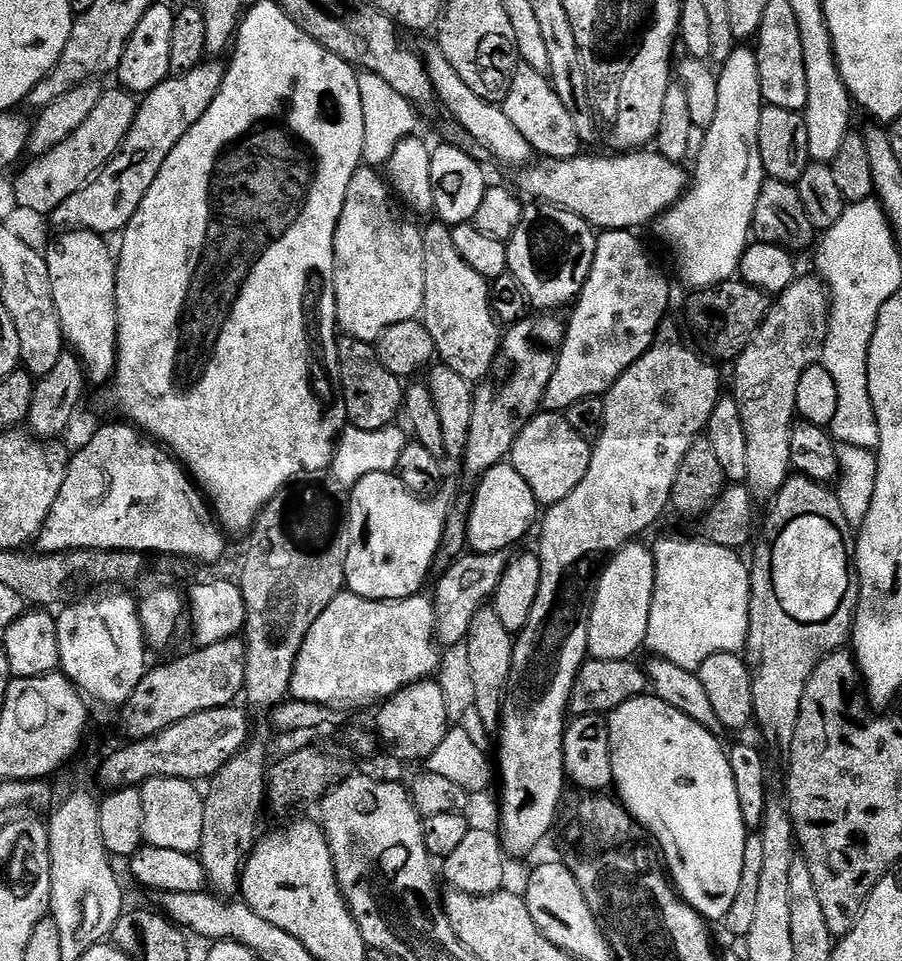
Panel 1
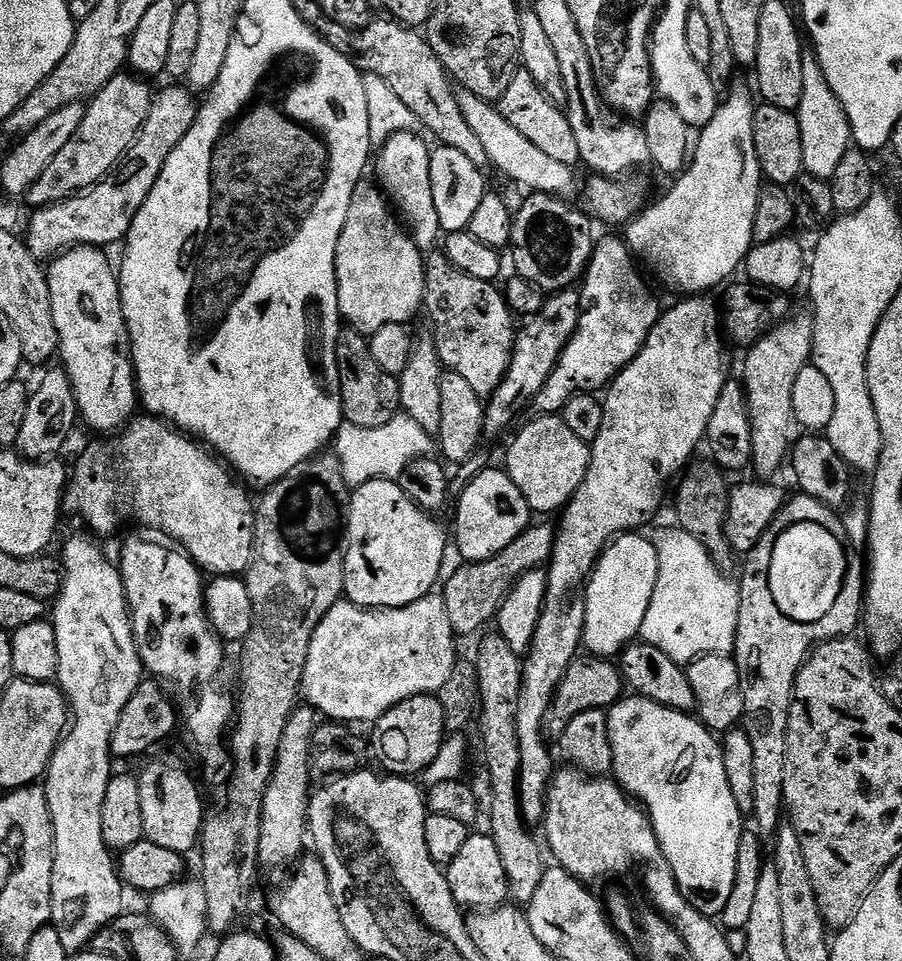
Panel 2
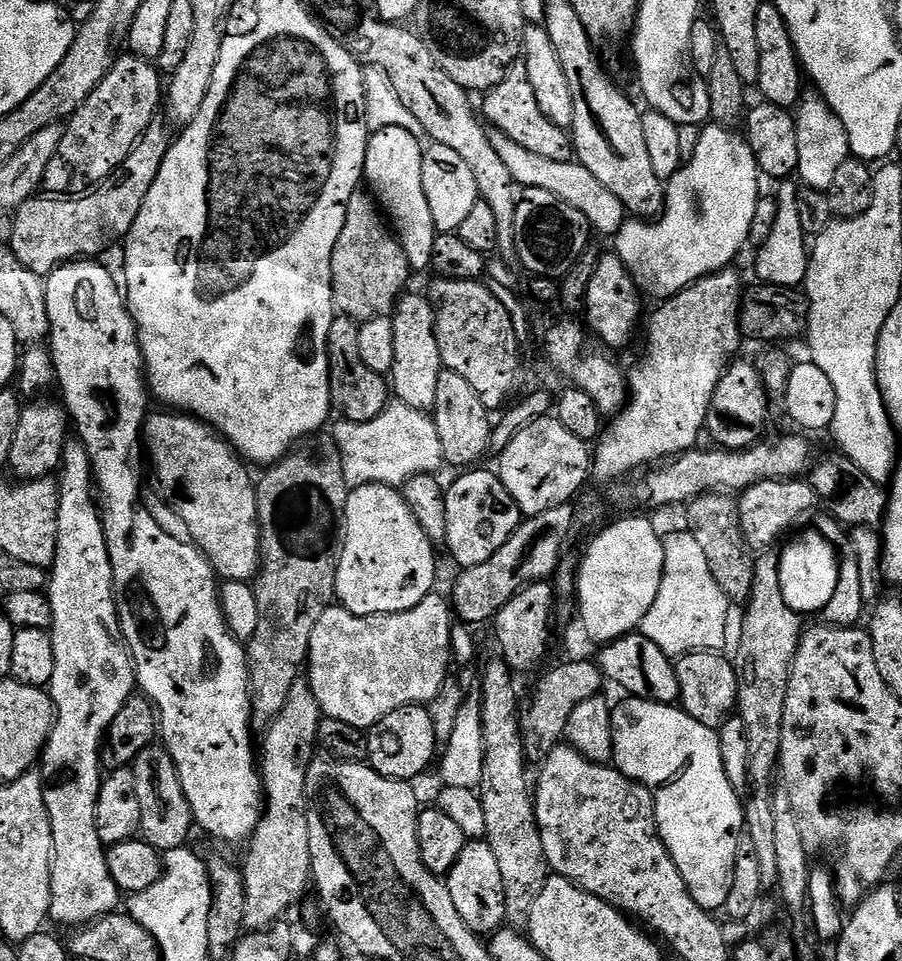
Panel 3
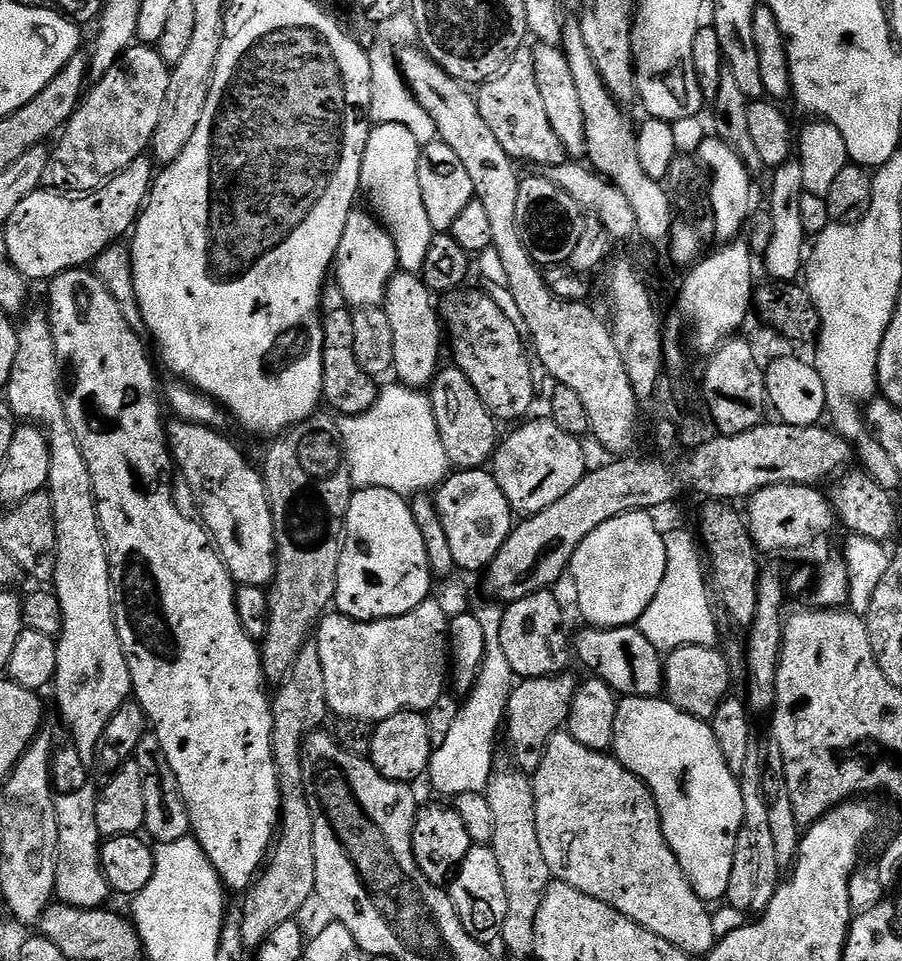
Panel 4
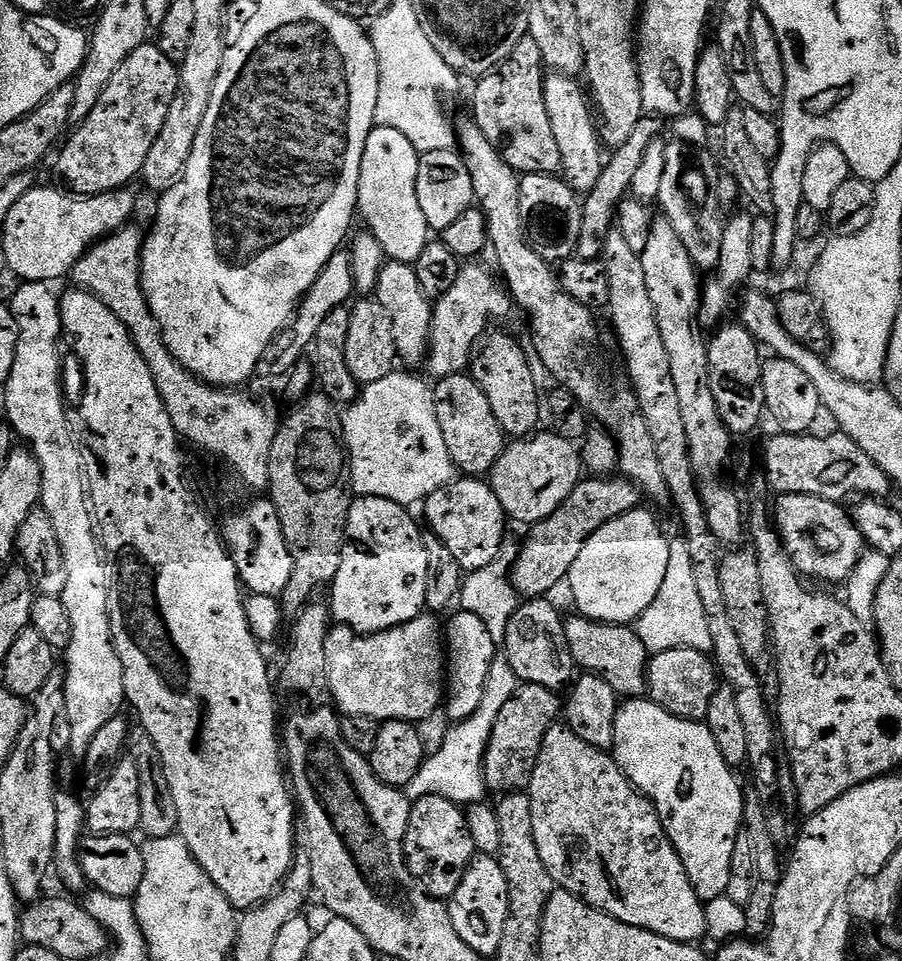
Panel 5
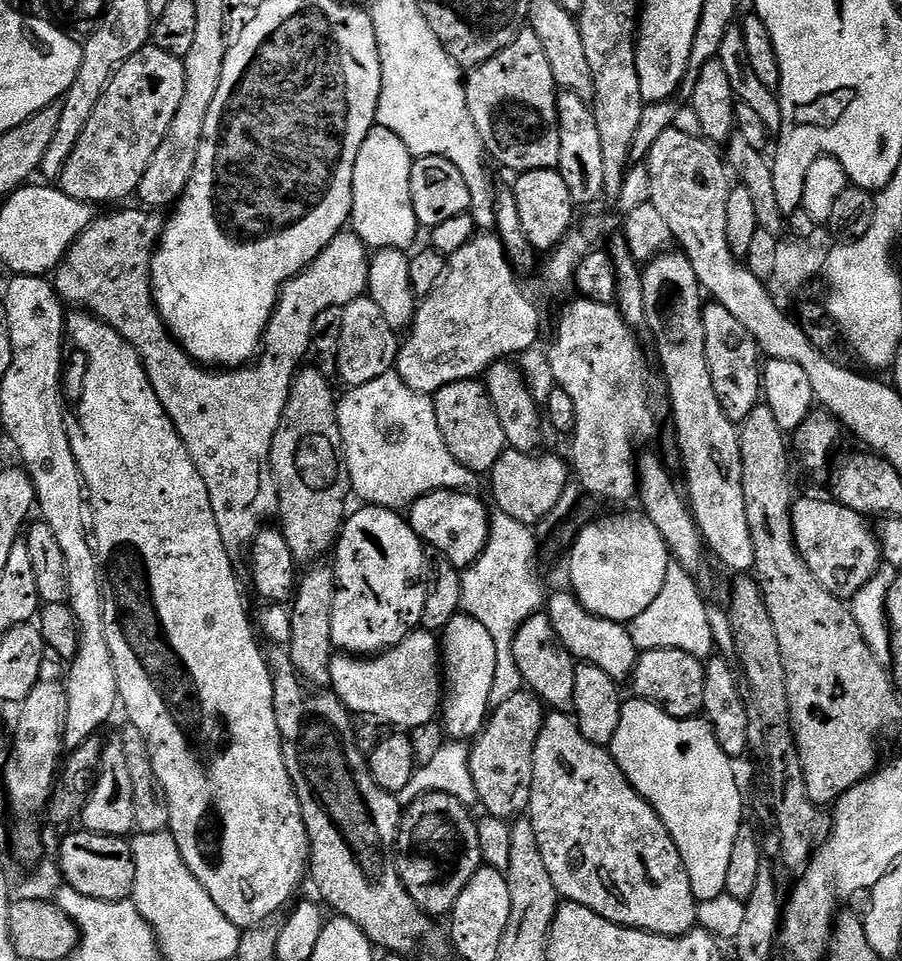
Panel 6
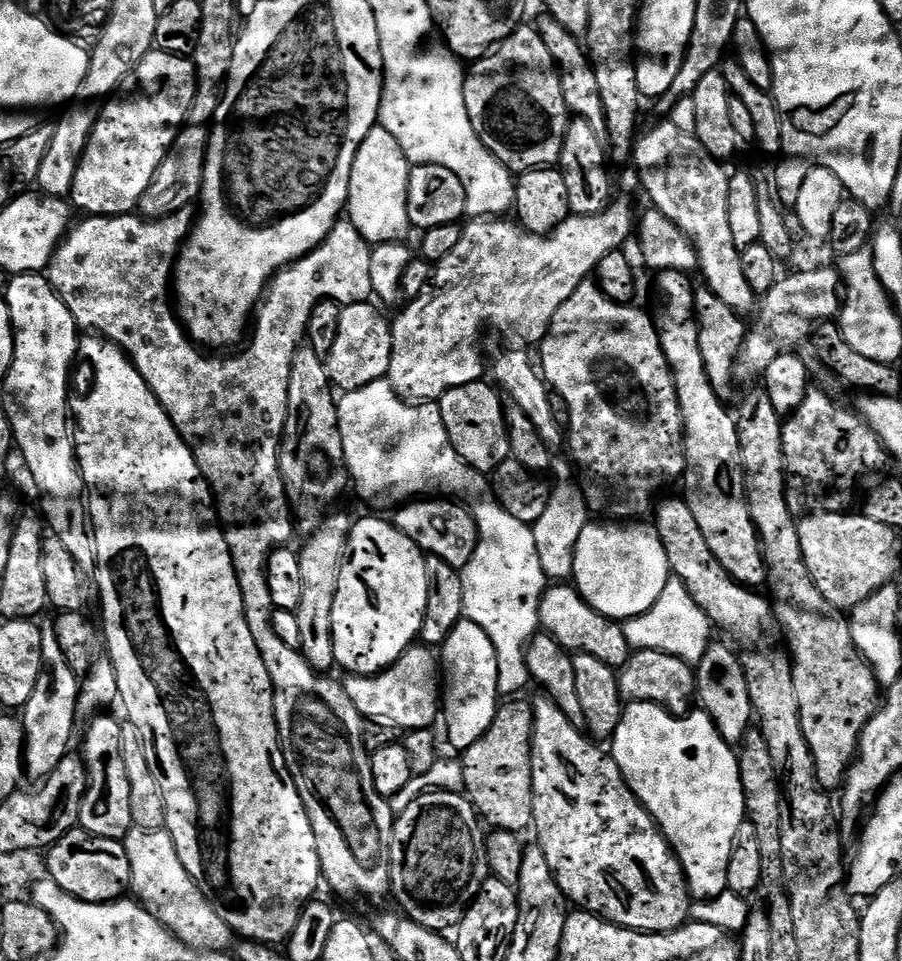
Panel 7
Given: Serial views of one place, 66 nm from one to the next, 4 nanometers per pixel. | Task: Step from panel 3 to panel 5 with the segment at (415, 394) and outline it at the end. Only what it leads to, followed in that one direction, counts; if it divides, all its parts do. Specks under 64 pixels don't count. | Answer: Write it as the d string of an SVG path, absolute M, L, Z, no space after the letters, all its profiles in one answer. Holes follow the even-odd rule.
M388 260L378 274L374 298L382 306L382 310L386 310L386 315L390 317L390 326L394 326L397 357L403 363L405 360L408 364L423 365L428 354L434 304L422 290L422 282L418 282L415 267L397 260Z

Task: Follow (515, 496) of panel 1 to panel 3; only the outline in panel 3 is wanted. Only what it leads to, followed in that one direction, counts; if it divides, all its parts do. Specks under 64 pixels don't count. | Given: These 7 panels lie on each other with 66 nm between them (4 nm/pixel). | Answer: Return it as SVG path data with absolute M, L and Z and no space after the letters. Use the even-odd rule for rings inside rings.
M468 470L460 476L451 485L447 485L444 497L446 498L446 538L444 544L448 552L454 559L460 563L461 569L470 566L478 566L486 562L498 550L502 550L504 543L514 534L514 530L522 523L522 513L518 502L510 498L510 490L502 486L499 475L492 472L476 472L480 470Z

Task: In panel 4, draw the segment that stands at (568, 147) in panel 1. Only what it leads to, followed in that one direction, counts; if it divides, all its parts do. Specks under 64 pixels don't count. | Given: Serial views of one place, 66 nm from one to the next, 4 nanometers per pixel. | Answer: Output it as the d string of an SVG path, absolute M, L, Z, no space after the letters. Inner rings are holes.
M531 47L518 49L497 76L479 85L475 98L480 117L485 120L486 126L490 126L494 138L498 138L498 143L502 145L502 150L506 150L510 159L521 165L537 164L540 167L537 169L540 170L551 170L565 163L564 147L562 142L558 142L558 134L554 134L554 130L550 127L538 91L538 82L534 79Z

